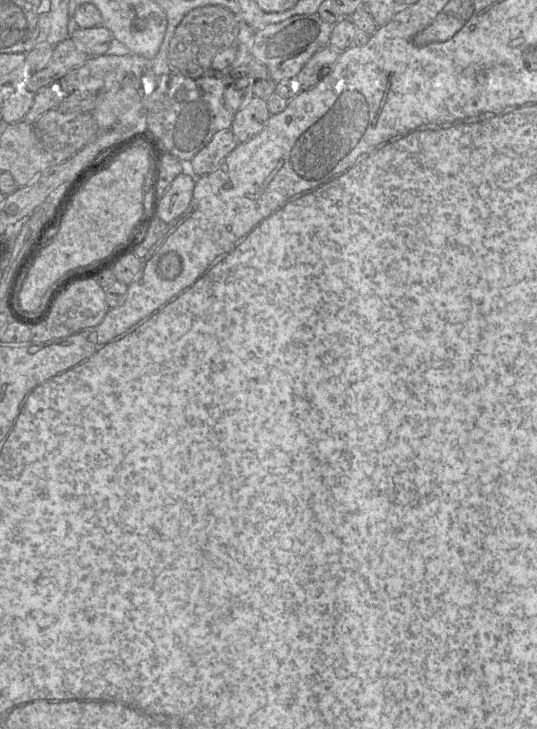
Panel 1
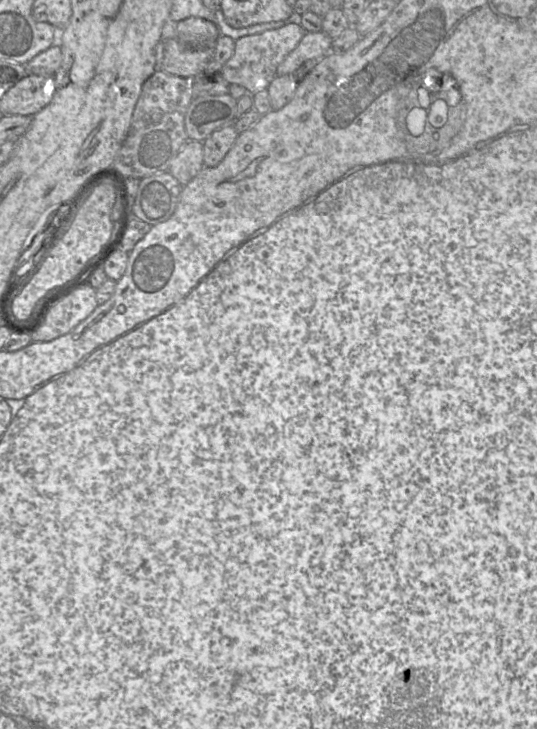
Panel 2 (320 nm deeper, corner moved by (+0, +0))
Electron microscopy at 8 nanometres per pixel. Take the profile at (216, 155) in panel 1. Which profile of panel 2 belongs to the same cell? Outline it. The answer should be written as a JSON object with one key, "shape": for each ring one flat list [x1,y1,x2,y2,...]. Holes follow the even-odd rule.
{"shape":[[188,140,172,160,168,172,185,186,203,167,203,141]]}

